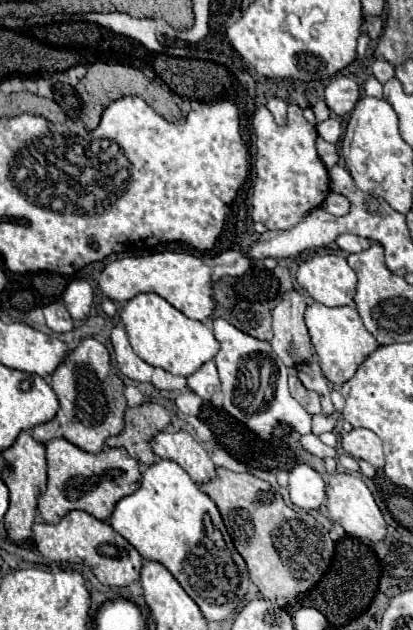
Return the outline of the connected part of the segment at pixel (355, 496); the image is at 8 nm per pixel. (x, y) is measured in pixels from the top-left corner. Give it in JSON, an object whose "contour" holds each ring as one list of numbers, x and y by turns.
{"contour":[[336,472,328,478,328,488,326,488,326,498,328,498,328,514,330,520,338,522,344,528,348,536,356,537,362,542,380,542,386,538,386,522,384,516,368,490,368,486,362,482,362,478,346,472]]}

